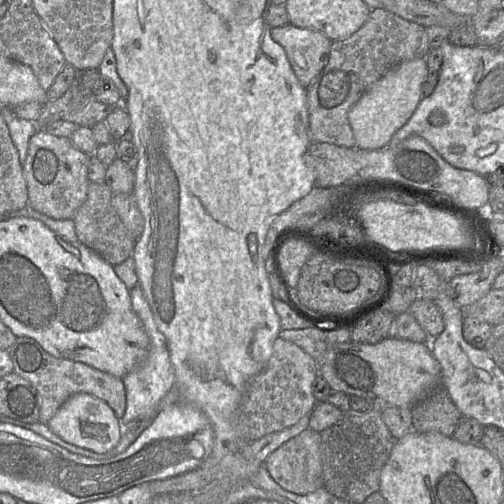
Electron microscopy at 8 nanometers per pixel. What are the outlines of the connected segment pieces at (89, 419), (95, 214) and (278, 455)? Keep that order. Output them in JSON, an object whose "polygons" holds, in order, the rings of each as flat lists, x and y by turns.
{"polygons":[[[86,393,69,397,47,424,64,441,95,453,107,453,120,441,124,427,111,407,103,400]],[[90,182,85,202,73,217,78,241,95,251,112,266,132,257,135,241,112,205,113,192,106,182]],[[307,428,271,452,263,462,271,477,285,490,307,494,323,487,320,432]]]}

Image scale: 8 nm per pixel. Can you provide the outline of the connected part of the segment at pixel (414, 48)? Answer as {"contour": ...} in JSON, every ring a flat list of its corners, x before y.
{"contour":[[383,8,371,10,367,20,356,32,345,39,332,41,326,65,306,88,310,141,357,148,348,120,348,113,352,106,388,70,405,61,426,58,428,51,428,37,424,27,396,16]]}

